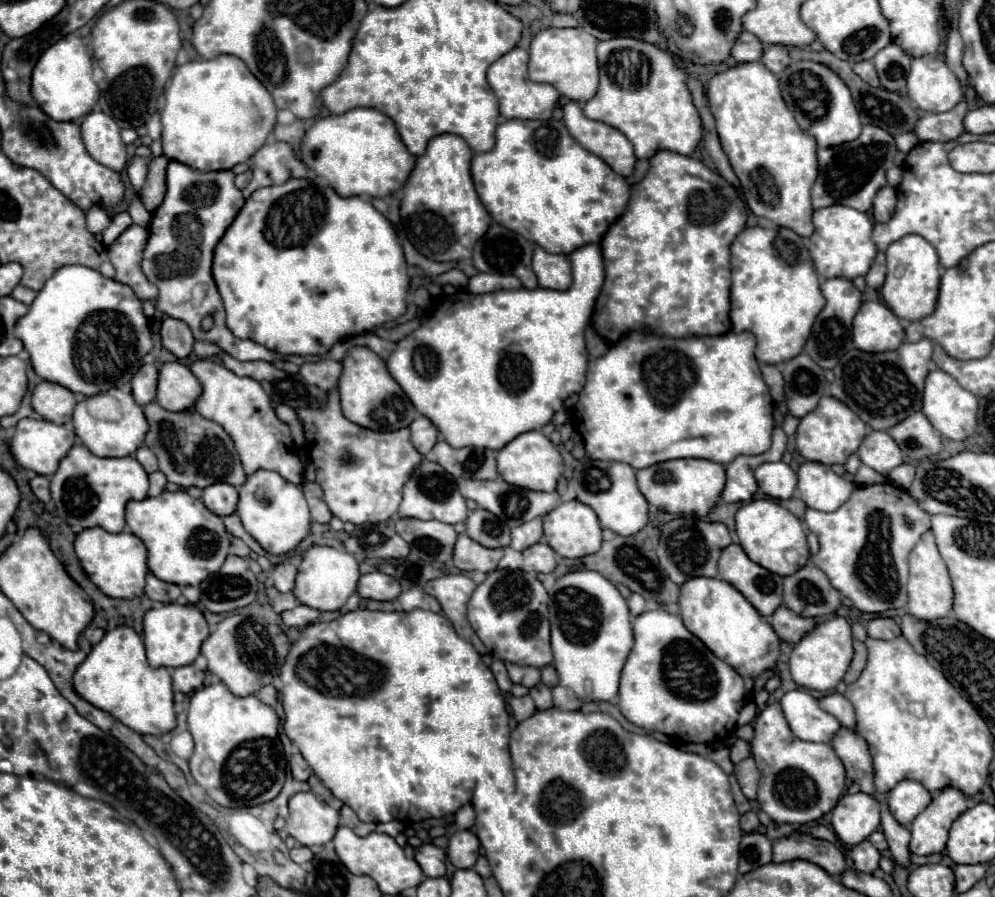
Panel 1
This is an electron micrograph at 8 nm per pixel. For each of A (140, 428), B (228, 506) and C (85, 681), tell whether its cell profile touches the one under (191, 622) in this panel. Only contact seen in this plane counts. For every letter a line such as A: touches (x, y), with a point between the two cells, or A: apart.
A: apart
B: apart
C: touches (147, 658)

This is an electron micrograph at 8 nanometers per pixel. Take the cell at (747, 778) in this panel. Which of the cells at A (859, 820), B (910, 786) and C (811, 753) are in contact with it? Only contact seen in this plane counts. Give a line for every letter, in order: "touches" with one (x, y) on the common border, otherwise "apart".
A: apart
B: apart
C: touches (759, 773)

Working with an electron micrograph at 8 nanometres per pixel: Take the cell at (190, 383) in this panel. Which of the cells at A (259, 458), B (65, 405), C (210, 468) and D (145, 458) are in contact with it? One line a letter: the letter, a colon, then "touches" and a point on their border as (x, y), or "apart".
A: touches (199, 383)
B: apart
C: touches (172, 410)
D: apart

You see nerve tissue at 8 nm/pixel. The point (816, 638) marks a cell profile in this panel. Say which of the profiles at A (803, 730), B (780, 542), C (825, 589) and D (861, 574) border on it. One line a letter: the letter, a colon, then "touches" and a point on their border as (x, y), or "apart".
A: touches (807, 689)
B: apart
C: touches (826, 616)
D: apart

